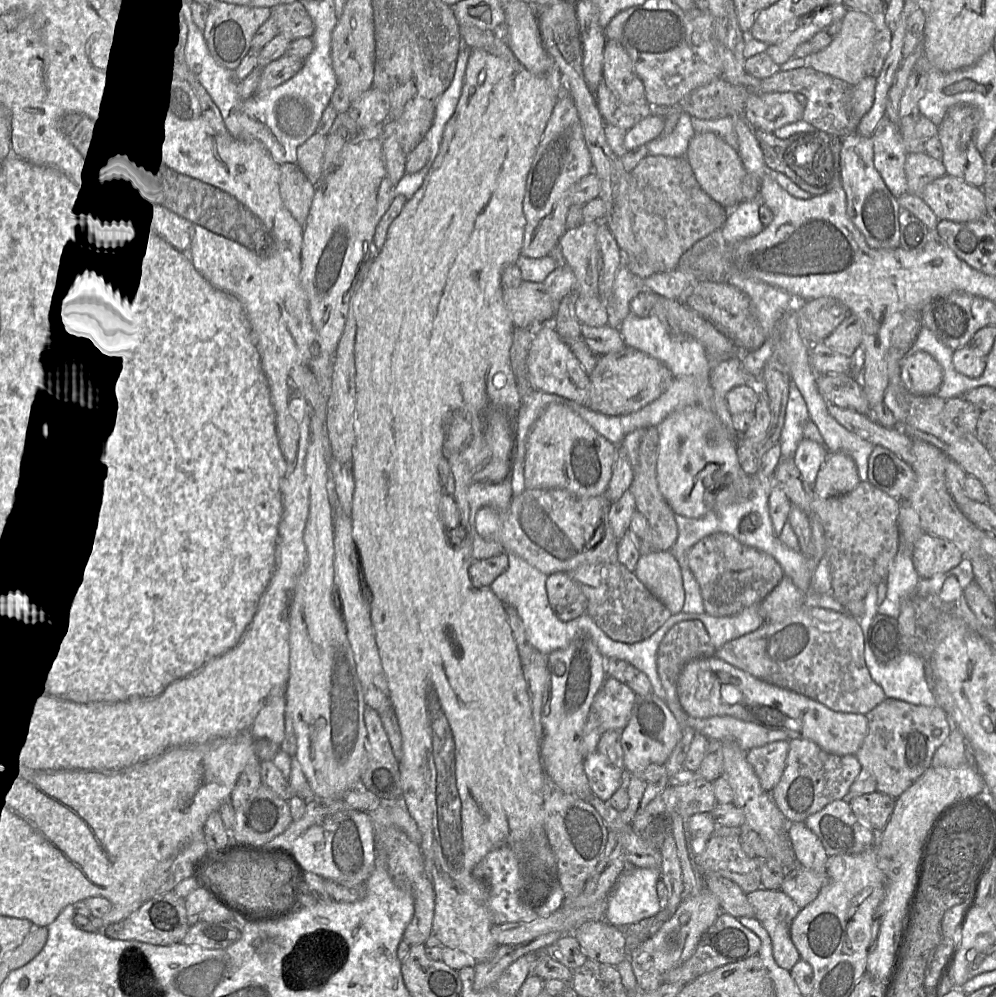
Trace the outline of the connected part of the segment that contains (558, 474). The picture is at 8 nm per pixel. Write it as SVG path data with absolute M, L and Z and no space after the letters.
M564 403L549 405L532 426L526 443L526 488L563 489L578 497L606 492L616 461L617 447L600 435Z

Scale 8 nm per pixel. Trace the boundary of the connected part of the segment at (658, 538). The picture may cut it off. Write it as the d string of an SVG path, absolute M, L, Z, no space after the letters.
M657 426L644 428L638 452L638 465L633 470L633 481L630 485L630 491L635 498L636 510L642 513L649 522L654 550L670 551L678 537L678 527L675 521L675 513L658 487L656 475L658 450L659 433Z

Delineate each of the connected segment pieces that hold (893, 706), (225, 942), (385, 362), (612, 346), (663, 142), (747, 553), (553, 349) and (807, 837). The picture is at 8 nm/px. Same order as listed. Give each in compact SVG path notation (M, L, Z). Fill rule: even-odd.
M886 698L865 715L868 731L855 755L862 768L875 777L877 791L895 799L931 766L935 751L956 728L941 707L914 705L894 698Z
M198 921L190 926L181 943L206 949L220 949L234 944L240 937L241 932L231 923Z
M483 49L470 50L461 94L452 117L445 125L440 144L444 153L443 160L438 168L428 173L418 191L407 199L400 214L389 226L384 245L353 294L357 332L352 534L359 554L379 656L388 683L388 695L402 737L399 770L403 804L421 832L420 849L425 871L432 881L435 894L432 934L441 942L442 947L459 950L476 962L489 958L496 950L497 944L492 935L494 924L488 910L488 886L482 877L474 875L474 868L491 850L504 845L520 844L533 833L542 833L544 826L544 769L540 757L540 741L535 733L517 643L505 605L490 587L474 586L469 575L469 567L476 560L505 552L499 542L481 537L475 529L475 515L481 507L488 506L497 512L506 513L514 496L511 477L517 452L516 410L522 406L522 399L510 364L509 354L515 326L503 299L502 273L508 265L516 263L521 255L526 224L523 198L527 175L562 90L562 83L563 77L557 66L545 75L536 75L516 58L509 61ZM457 409L465 412L468 423L457 414L452 422L453 437L449 437L449 416ZM465 436L471 436L469 444L456 444L456 441L460 442Z
M581 324L580 332L582 340L597 355L618 352L626 347L620 329L610 324L598 327Z
M682 113L674 130L666 135L659 136L647 144L648 155L684 157L688 145L696 135L689 113Z
M717 532L698 541L688 552L689 568L702 595L705 613L713 617L733 616L761 601L784 576L779 563L769 554Z
M550 323L541 326L532 342L528 357L529 379L536 391L556 394L586 406L590 396L590 375L583 369L580 361Z
M790 822L787 835L796 860L803 867L827 875L828 855L818 837L803 822Z

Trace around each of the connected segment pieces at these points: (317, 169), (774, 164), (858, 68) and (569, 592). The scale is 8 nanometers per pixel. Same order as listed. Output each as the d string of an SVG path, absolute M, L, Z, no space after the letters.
M315 132L297 149L297 164L313 184L322 178L325 145L326 136Z
M815 129L781 139L774 132L756 130L756 136L769 170L784 173L801 189L813 196L825 194L841 183L840 148L842 137Z
M848 9L842 19L840 32L826 48L806 56L804 58L806 66L855 86L867 76L867 64L873 47L874 37L875 26L871 18L859 10Z
M568 572L549 574L546 590L553 611L562 621L573 620L587 612L587 598Z

